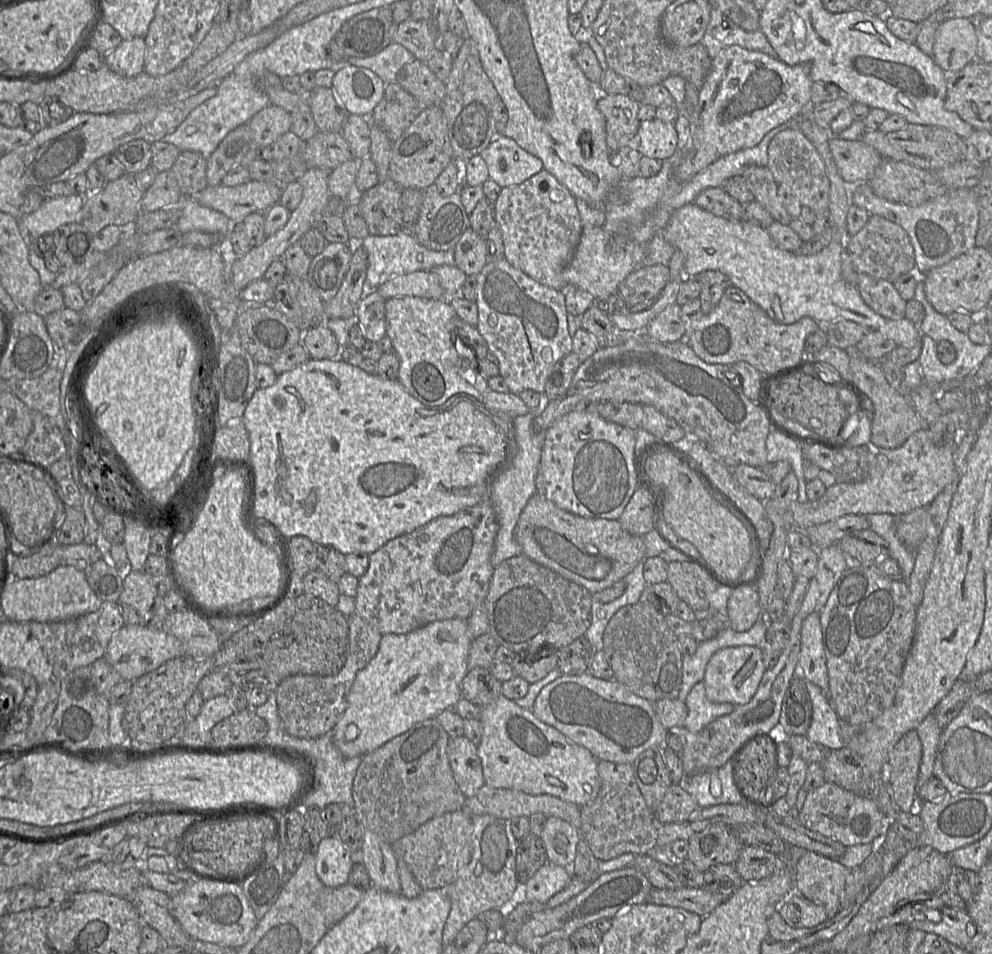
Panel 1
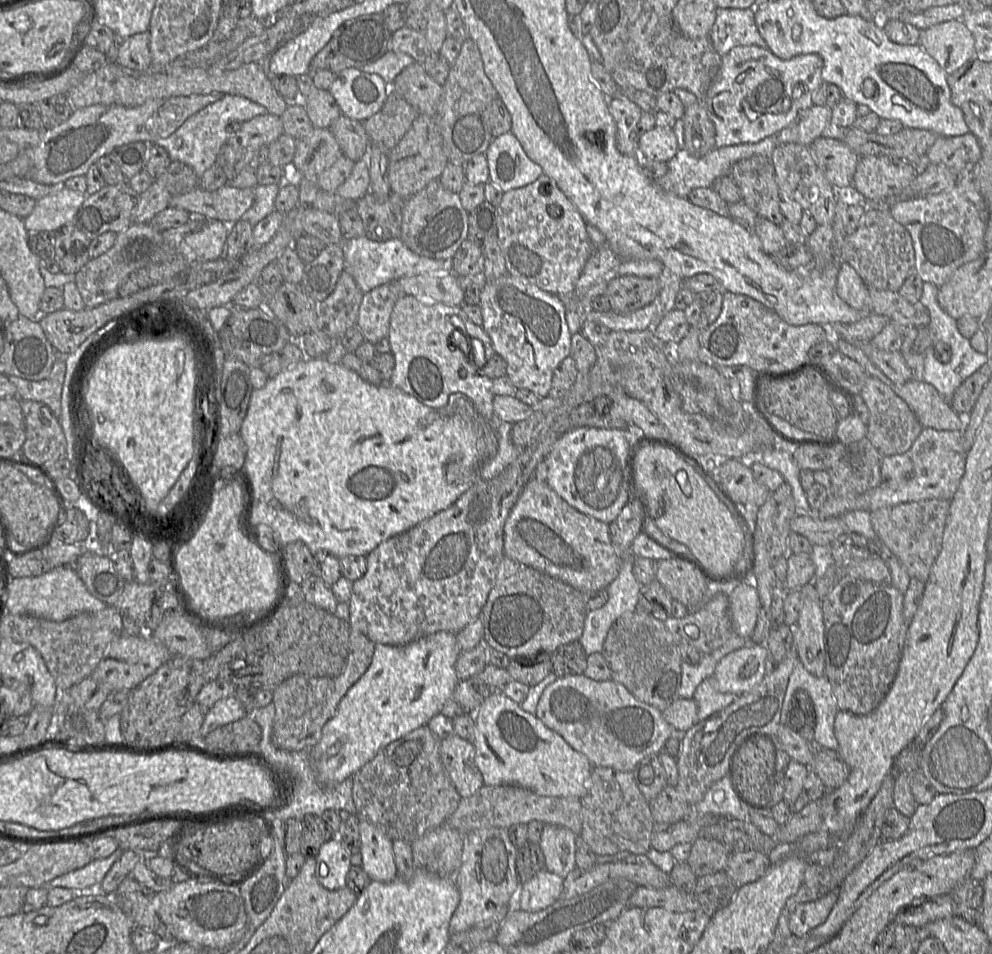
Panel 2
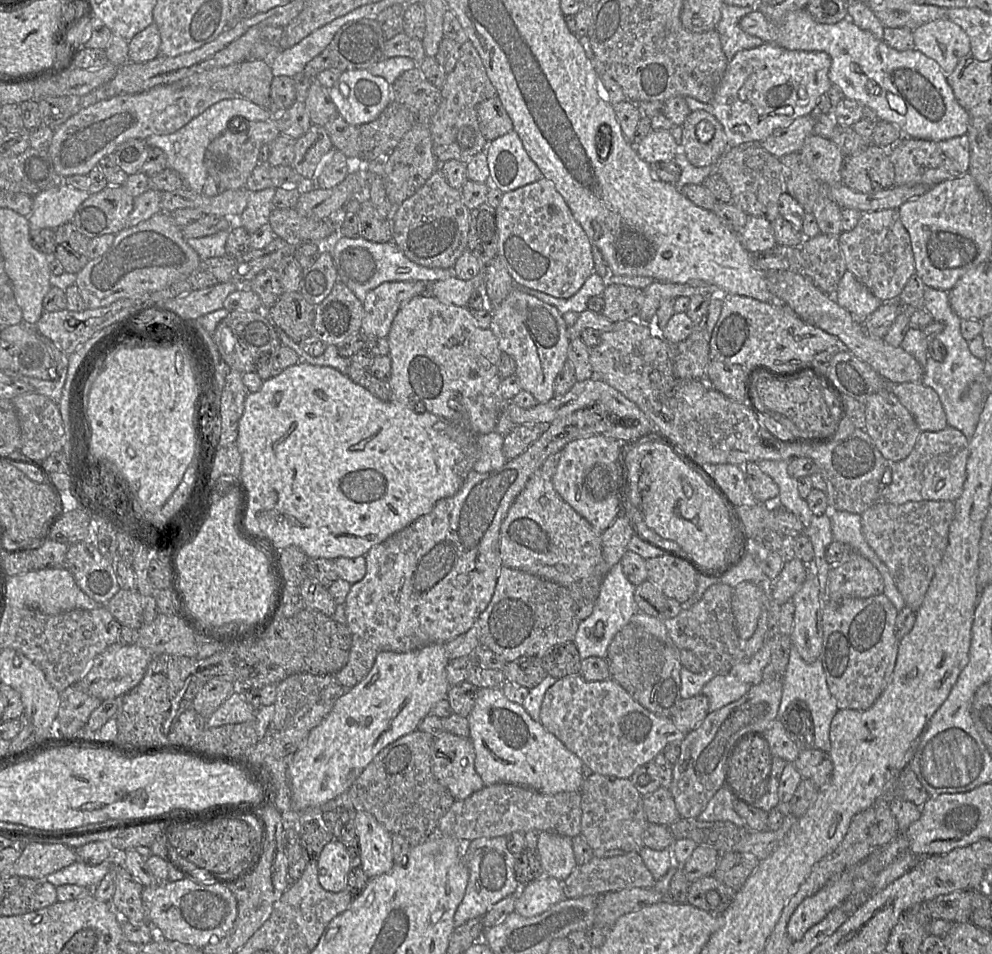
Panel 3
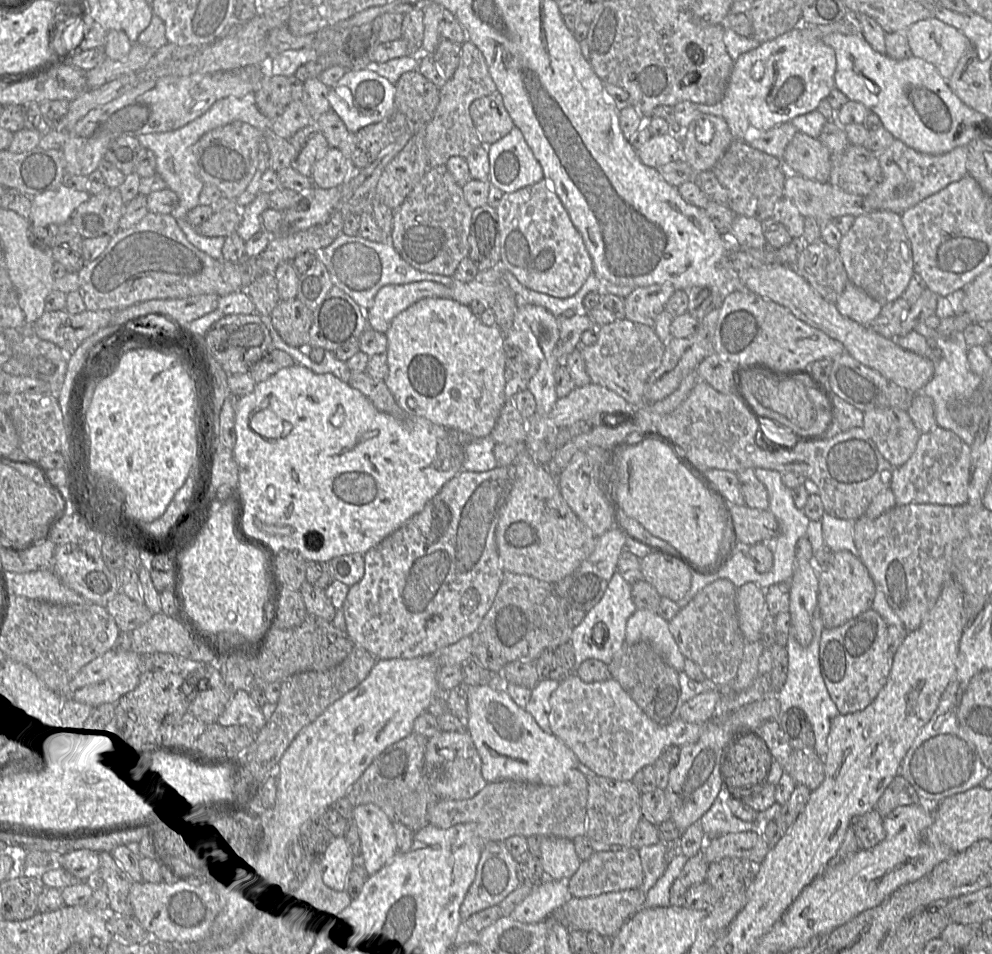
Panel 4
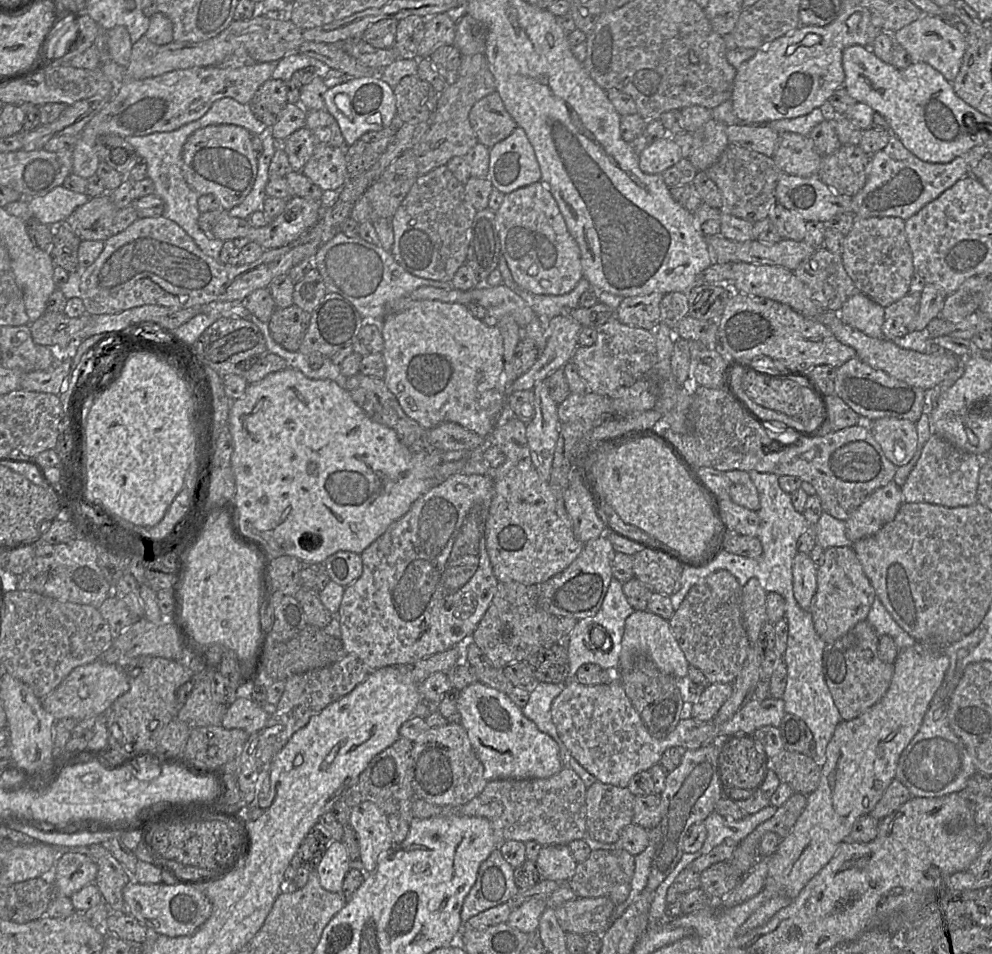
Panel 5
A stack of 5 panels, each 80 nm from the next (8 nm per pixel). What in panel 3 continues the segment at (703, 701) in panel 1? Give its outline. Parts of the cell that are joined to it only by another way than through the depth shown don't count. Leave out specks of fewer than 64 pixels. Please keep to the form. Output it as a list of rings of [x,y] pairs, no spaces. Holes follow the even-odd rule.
[[[723,674],[707,682],[701,693],[708,698],[709,712],[713,712],[740,699],[751,686],[739,681],[731,674]]]

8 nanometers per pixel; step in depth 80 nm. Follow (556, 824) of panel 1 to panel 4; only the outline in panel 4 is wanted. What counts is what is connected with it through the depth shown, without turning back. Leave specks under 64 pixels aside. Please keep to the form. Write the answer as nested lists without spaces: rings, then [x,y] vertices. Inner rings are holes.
[[[552,836],[542,837],[539,859],[546,878],[566,882],[581,863],[572,840]]]

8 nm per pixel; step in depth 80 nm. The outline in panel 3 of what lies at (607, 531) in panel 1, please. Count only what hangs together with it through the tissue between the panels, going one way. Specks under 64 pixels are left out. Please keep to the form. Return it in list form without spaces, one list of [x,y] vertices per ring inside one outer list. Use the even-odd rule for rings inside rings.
[[[538,470],[516,497],[501,524],[502,566],[568,586],[591,576],[603,560],[601,533],[562,499],[551,477]]]

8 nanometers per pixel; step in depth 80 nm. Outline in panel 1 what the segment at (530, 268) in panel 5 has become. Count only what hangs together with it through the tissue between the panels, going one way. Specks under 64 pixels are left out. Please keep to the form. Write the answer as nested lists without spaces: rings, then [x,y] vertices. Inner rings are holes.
[[[544,168],[516,186],[503,187],[495,202],[505,259],[535,281],[564,293],[563,271],[571,261],[582,233],[575,197]]]

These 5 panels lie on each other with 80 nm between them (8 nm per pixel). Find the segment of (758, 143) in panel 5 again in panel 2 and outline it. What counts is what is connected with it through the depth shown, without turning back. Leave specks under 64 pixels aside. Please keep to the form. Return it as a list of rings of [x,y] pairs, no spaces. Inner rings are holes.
[[[812,105],[776,134],[777,144],[795,143],[809,146],[815,139],[823,136],[822,133],[831,120],[832,107]]]

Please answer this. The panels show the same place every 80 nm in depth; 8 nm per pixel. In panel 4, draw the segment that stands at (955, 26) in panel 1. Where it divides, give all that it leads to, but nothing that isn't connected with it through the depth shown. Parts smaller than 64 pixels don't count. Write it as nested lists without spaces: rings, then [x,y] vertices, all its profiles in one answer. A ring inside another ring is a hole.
[[[935,17],[920,20],[904,32],[912,55],[933,64],[947,81],[953,75],[961,57],[971,47],[968,38],[961,31]]]

